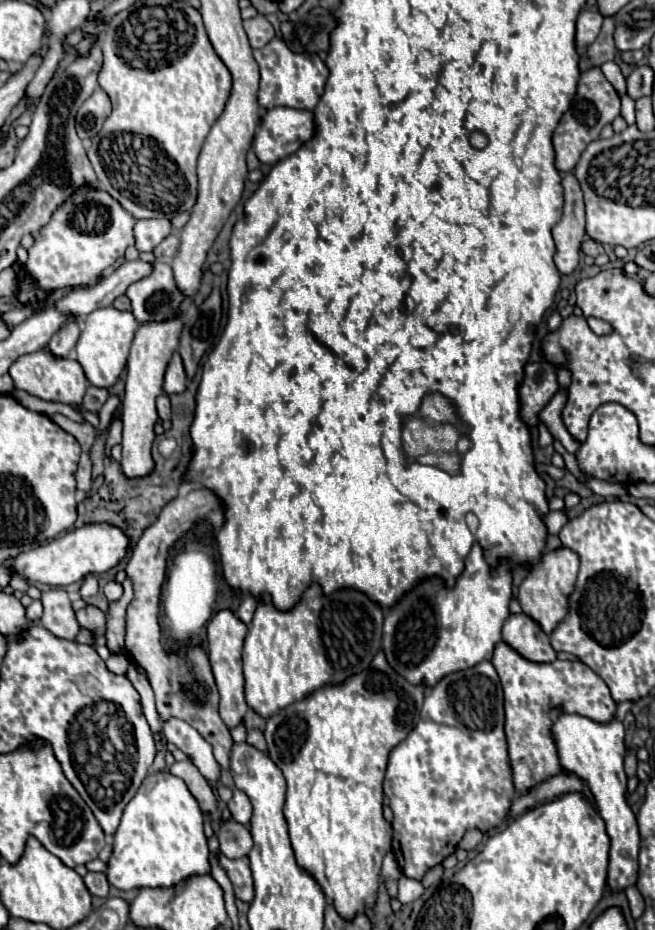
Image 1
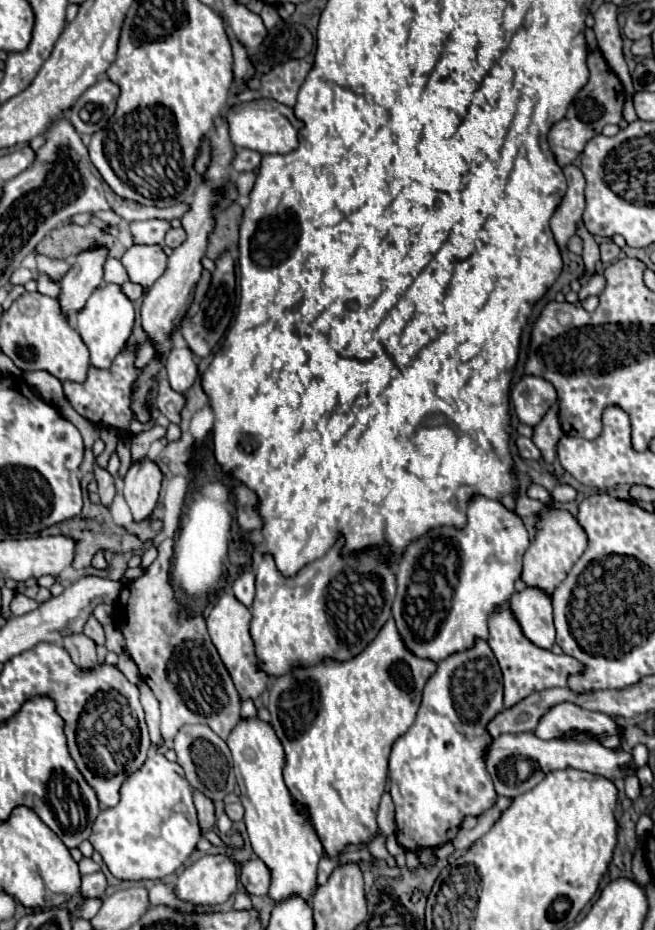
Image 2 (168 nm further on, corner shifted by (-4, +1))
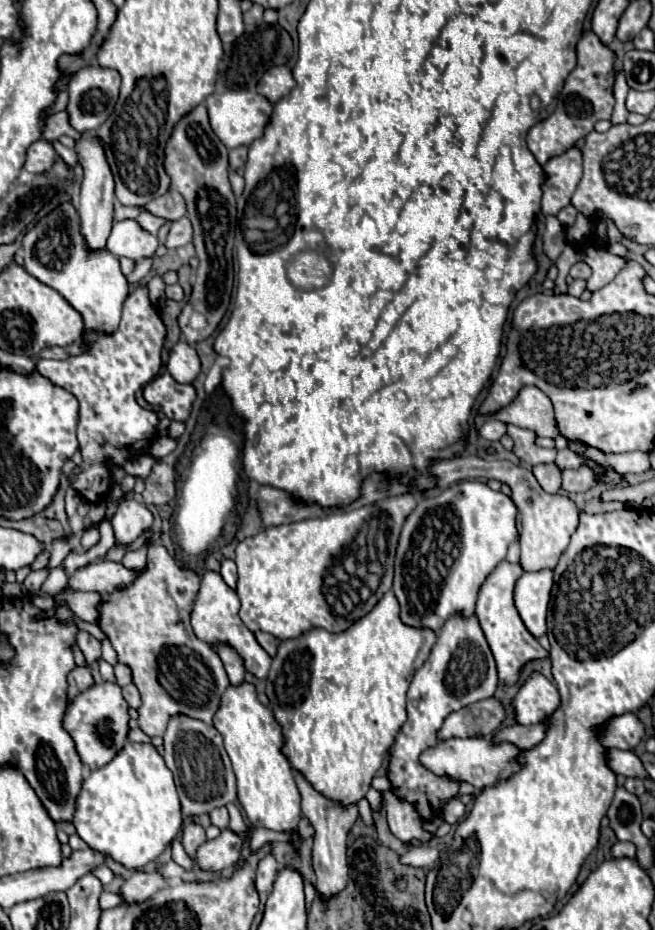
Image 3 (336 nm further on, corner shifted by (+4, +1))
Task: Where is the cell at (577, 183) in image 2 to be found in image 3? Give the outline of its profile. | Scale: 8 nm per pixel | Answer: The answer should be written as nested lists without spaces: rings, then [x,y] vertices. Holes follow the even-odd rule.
[[[569,149],[559,157],[553,157],[543,165],[547,181],[543,183],[541,213],[545,217],[557,215],[563,207],[571,203],[571,197],[581,181],[581,151]]]

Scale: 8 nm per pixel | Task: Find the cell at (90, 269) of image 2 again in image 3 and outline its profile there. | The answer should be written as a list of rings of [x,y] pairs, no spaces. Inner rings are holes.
[[[83,133],[83,139],[77,141],[77,145],[75,145],[75,151],[79,155],[79,161],[85,167],[85,175],[81,181],[81,201],[79,201],[79,209],[77,209],[79,225],[81,225],[81,233],[83,233],[83,241],[85,241],[87,249],[99,251],[105,247],[107,237],[111,233],[111,225],[113,225],[113,205],[115,205],[113,175],[105,161],[101,143],[91,133]]]

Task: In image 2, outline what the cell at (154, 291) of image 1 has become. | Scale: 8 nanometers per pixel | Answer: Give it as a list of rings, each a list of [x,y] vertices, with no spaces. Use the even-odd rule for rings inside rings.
[[[133,243],[121,257],[129,279],[145,287],[145,291],[163,275],[167,267],[167,255],[161,245],[139,245]]]

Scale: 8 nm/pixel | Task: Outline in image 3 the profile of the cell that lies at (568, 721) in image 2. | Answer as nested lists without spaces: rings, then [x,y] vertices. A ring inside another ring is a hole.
[[[533,673],[513,701],[515,717],[521,725],[547,721],[555,713],[555,709],[559,709],[559,701],[561,697],[557,687],[549,683],[543,675]]]

